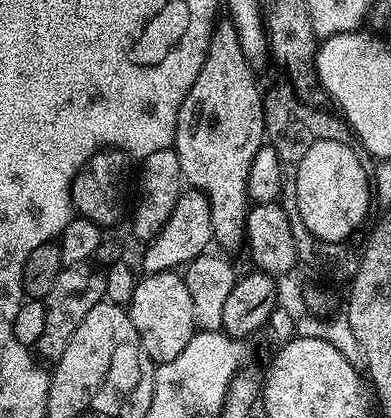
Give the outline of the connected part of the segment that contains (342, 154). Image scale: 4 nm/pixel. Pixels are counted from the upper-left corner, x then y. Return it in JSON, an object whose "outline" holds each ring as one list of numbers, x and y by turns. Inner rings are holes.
{"outline":[[325,138,305,147,295,165,297,207,305,227,325,242,341,242,365,220,372,202,372,184,359,156,341,139]]}

